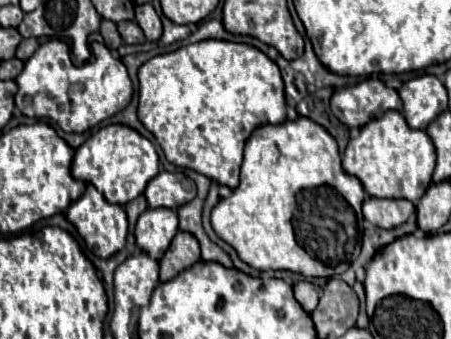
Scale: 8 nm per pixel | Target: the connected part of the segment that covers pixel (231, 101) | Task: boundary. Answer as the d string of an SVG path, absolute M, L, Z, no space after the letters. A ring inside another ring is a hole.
M202 40L160 54L144 62L138 70L140 104L138 118L152 132L166 158L182 168L192 168L228 188L238 186L244 144L250 132L262 124L286 120L286 98L280 68L258 48L244 42Z

